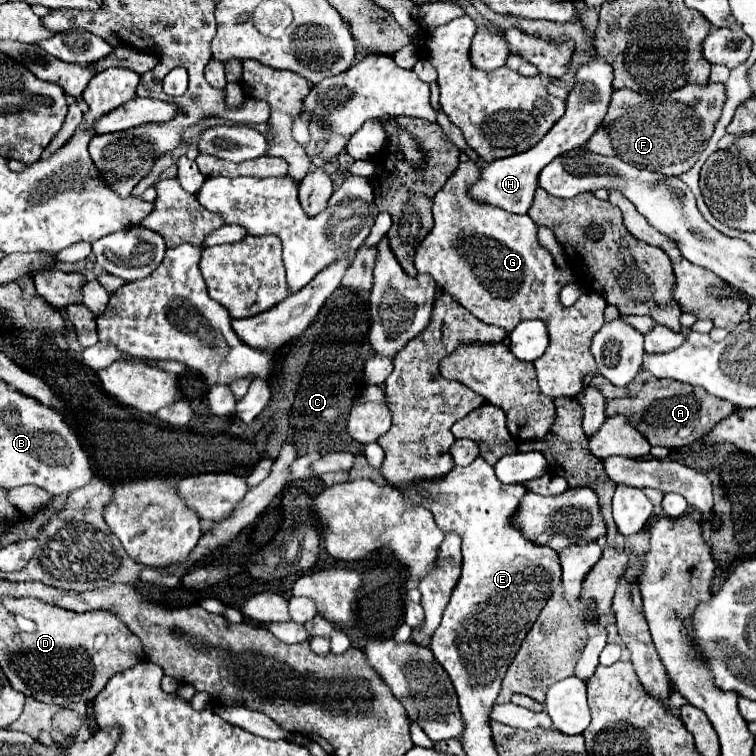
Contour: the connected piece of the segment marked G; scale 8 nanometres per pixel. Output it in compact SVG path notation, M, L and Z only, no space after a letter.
M466 160L458 166L458 170L446 180L444 188L434 196L434 228L432 232L416 246L414 266L418 274L430 274L436 282L436 290L440 294L450 294L456 302L460 302L466 310L470 310L480 322L498 326L506 330L506 336L516 328L520 320L536 318L546 322L550 344L546 352L534 362L536 376L542 394L548 398L574 398L580 390L584 390L592 376L596 374L596 362L590 354L592 334L604 324L604 308L606 302L596 292L584 292L576 304L564 306L560 302L560 282L562 286L574 282L574 274L570 270L562 272L554 266L552 256L538 244L536 240L536 224L526 214L512 214L498 206L490 206L486 202L478 202L470 196L470 188L478 182L482 172L480 162Z

